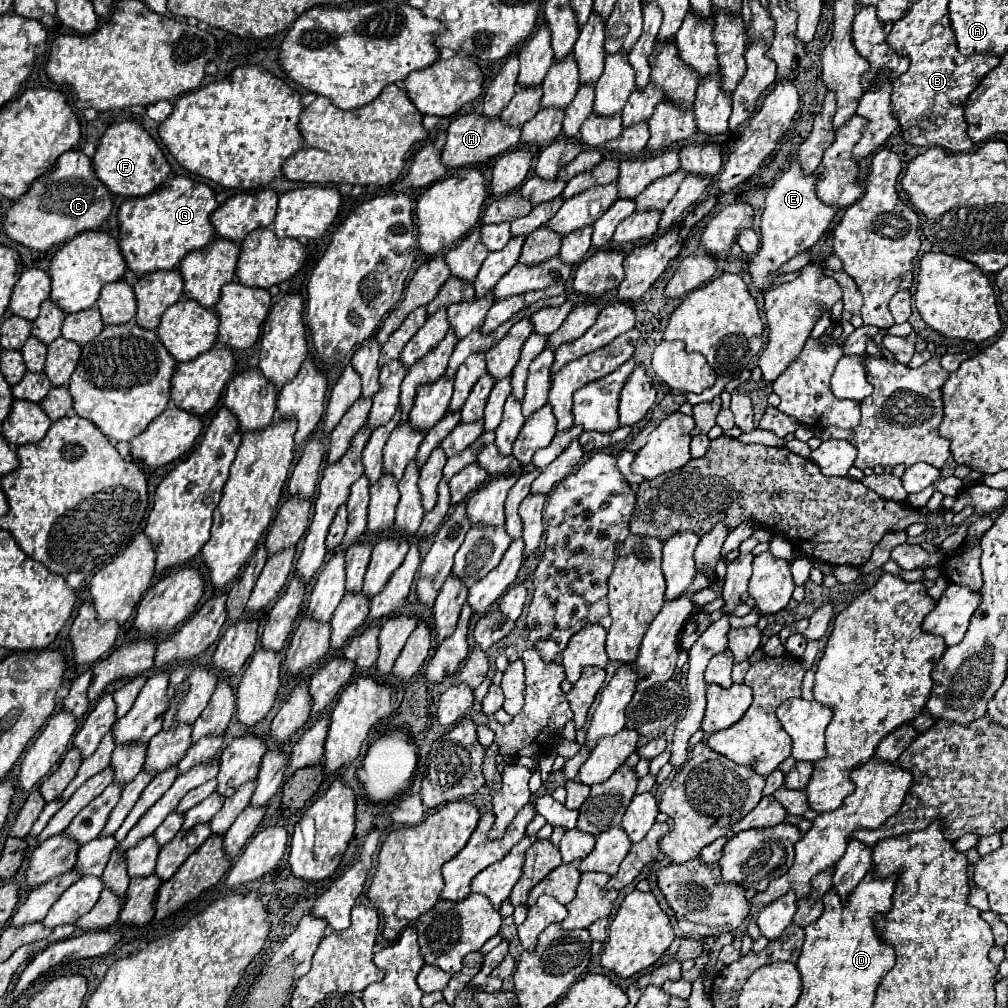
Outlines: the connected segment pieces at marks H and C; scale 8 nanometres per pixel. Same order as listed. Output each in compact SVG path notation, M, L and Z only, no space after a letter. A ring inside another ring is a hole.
M465 114L459 116L455 122L451 122L451 126L447 128L447 142L441 154L441 162L449 170L457 170L469 164L483 164L491 158L511 152L519 144L519 136L521 136L521 128L509 128L501 124L499 118L489 120L481 114Z
M69 150L59 156L55 168L33 182L29 192L15 202L3 216L3 226L9 238L35 250L61 246L85 230L101 228L113 210L113 194L97 178L91 158L81 150Z

